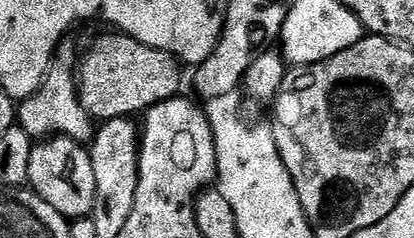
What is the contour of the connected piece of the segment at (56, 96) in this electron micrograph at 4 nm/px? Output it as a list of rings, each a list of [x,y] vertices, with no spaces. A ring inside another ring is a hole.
[[[69,43],[59,45],[49,73],[44,83],[28,100],[21,102],[16,109],[17,124],[32,139],[52,137],[70,137],[73,141],[89,142],[96,132],[96,122],[84,111],[78,93],[79,82],[76,80],[76,57]]]

